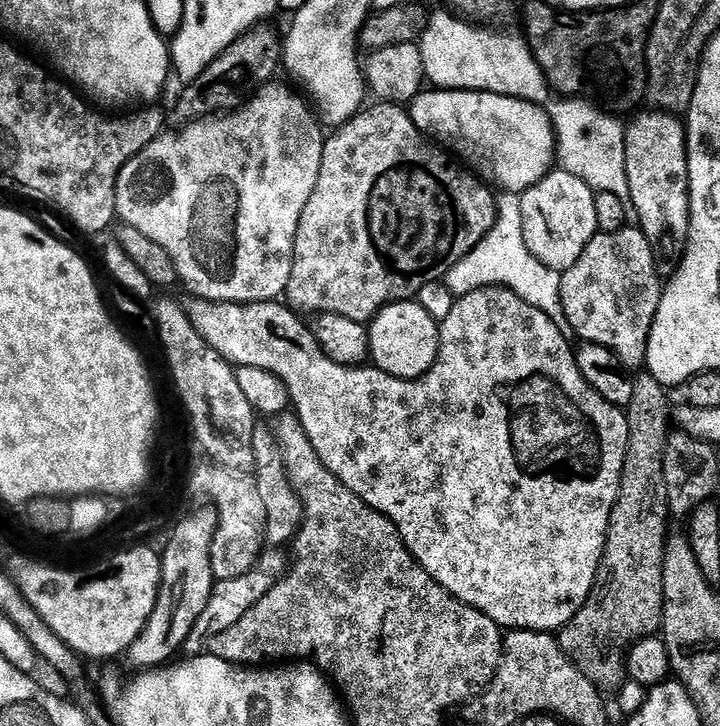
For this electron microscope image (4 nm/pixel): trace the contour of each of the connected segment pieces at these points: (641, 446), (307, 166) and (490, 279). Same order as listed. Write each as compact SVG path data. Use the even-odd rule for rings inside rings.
M640 375L632 381L634 398L630 398L626 409L626 458L596 585L582 610L558 632L560 649L601 690L616 690L624 684L628 652L633 644L657 635L664 623L662 570L670 539L670 513L664 485L664 448L670 435L669 393L653 376Z
M269 82L257 87L239 107L231 111L207 115L185 123L181 132L165 131L157 140L150 142L150 146L146 146L138 155L130 158L130 162L126 162L126 166L122 166L118 174L117 217L123 223L134 226L134 230L146 234L146 238L158 242L158 246L162 246L162 250L166 250L166 254L174 258L174 266L178 270L180 280L189 288L187 291L193 296L201 296L207 300L221 300L231 304L263 304L279 301L287 293L298 222L302 218L302 210L306 210L306 202L310 202L310 194L314 194L314 186L318 186L326 132L317 113L299 91L291 92L286 85L276 83Z
M504 194L499 197L496 224L490 230L490 234L486 234L486 238L482 238L482 242L478 242L478 246L474 246L474 250L470 250L468 256L463 256L448 271L446 283L457 298L470 294L475 288L493 286L509 288L511 292L518 294L518 298L522 298L530 306L542 310L542 314L546 314L546 318L550 318L550 322L554 322L554 326L558 326L561 334L571 337L573 335L572 327L570 322L566 322L566 314L562 310L560 277L561 273L542 266L542 262L538 262L538 258L534 258L534 254L530 254L530 250L526 246L526 238L522 234L520 197L516 194Z

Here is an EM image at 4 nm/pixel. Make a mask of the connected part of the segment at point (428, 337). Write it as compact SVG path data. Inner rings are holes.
M415 299L399 300L397 304L388 304L370 321L370 360L375 367L386 374L403 380L419 380L425 376L436 361L440 349L440 326L430 318L426 310Z

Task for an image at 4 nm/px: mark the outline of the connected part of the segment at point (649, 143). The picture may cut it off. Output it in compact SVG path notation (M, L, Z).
M651 111L633 115L624 129L626 178L630 182L630 198L634 202L638 227L646 234L646 242L650 242L657 270L661 277L667 278L675 274L688 245L688 134L685 121L679 115Z

